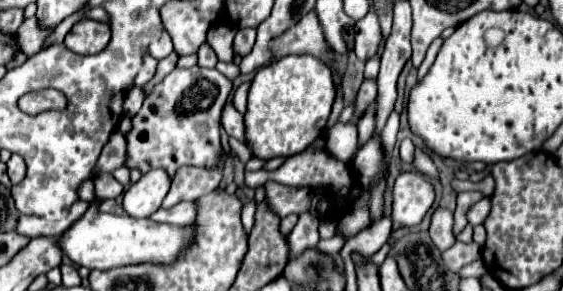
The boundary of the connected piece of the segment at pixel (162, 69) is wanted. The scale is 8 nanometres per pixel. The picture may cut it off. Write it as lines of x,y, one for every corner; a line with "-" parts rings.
171,52
167,58
163,58
163,60
159,60
159,66
157,66
157,74
143,86
143,92
145,92
145,96
149,96
151,94
151,88
159,82
159,80
163,80
163,76
167,76
173,68
175,68
175,64
177,64
177,54
175,52

